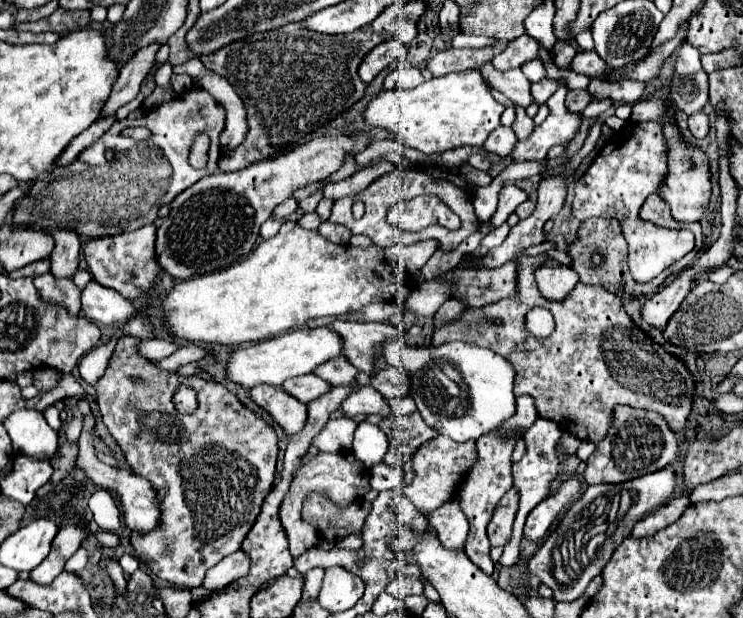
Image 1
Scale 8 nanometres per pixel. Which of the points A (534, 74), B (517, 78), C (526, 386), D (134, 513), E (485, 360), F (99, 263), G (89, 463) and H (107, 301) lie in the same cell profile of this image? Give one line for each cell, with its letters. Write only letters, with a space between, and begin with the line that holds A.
A
B
C
D G
E
F
H

